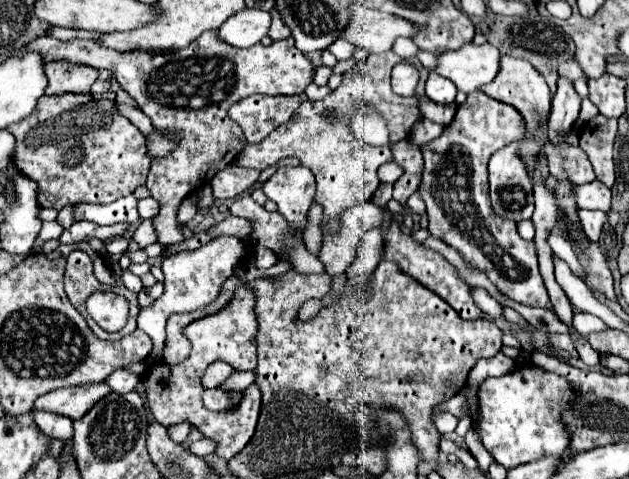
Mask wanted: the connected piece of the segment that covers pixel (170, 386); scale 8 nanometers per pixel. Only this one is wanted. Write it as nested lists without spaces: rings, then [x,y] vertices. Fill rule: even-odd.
[[[239,285],[235,289],[233,299],[223,309],[203,319],[197,319],[185,327],[183,333],[189,337],[193,349],[191,349],[191,355],[183,363],[179,365],[163,363],[157,369],[151,369],[147,377],[143,379],[143,389],[147,391],[147,401],[149,401],[149,409],[153,417],[165,427],[173,423],[189,421],[207,439],[217,443],[215,453],[223,459],[231,459],[233,455],[237,455],[249,443],[251,435],[254,435],[261,409],[261,392],[254,383],[244,391],[237,409],[229,413],[223,413],[223,411],[215,413],[203,407],[201,375],[213,361],[225,361],[237,371],[257,367],[258,323],[253,307],[255,307],[255,293],[247,285]]]

